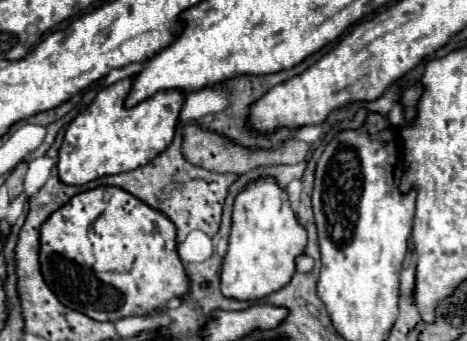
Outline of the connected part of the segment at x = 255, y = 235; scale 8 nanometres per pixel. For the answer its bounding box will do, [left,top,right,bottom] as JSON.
[221,178,307,302]

